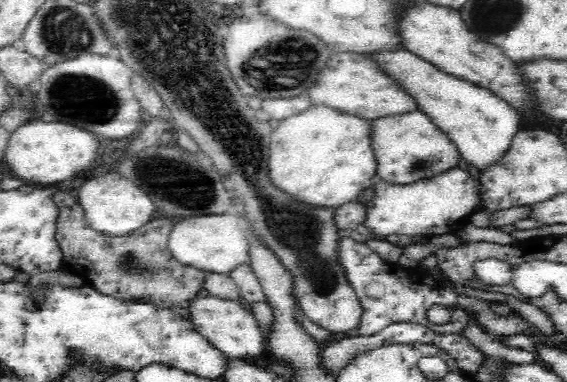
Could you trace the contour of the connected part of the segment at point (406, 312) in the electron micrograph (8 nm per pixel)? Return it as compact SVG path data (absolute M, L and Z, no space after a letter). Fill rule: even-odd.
M340 236L334 243L334 261L342 268L342 277L356 293L363 310L360 325L354 332L358 337L372 337L389 325L402 322L423 325L440 335L461 334L465 326L474 321L466 311L456 308L458 295L452 289L443 287L425 271L405 269L397 263L385 261L366 244L350 237ZM434 305L450 311L451 319L447 323L436 325L428 321L426 313Z

